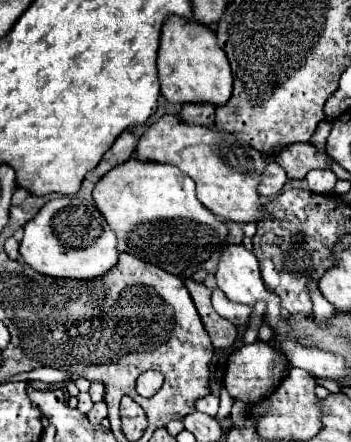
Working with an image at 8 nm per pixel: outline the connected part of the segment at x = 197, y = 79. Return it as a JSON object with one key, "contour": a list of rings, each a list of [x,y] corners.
{"contour":[[[168,17],[164,21],[158,49],[158,77],[160,91],[170,103],[210,103],[218,107],[230,101],[232,71],[226,53],[220,49],[214,31],[194,19]]]}

